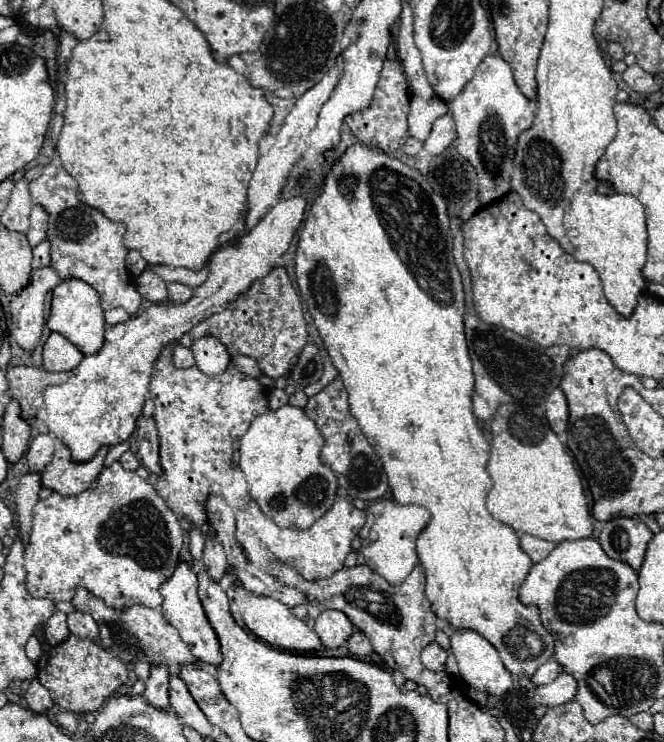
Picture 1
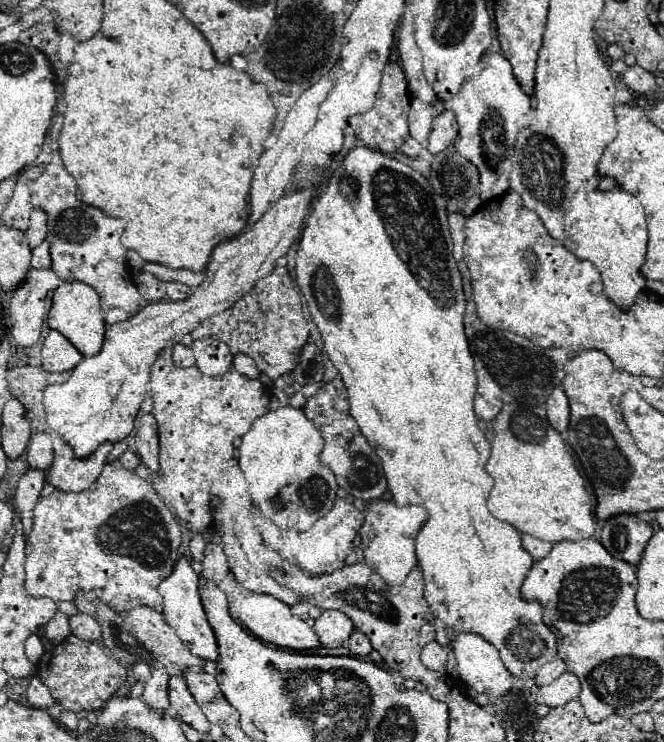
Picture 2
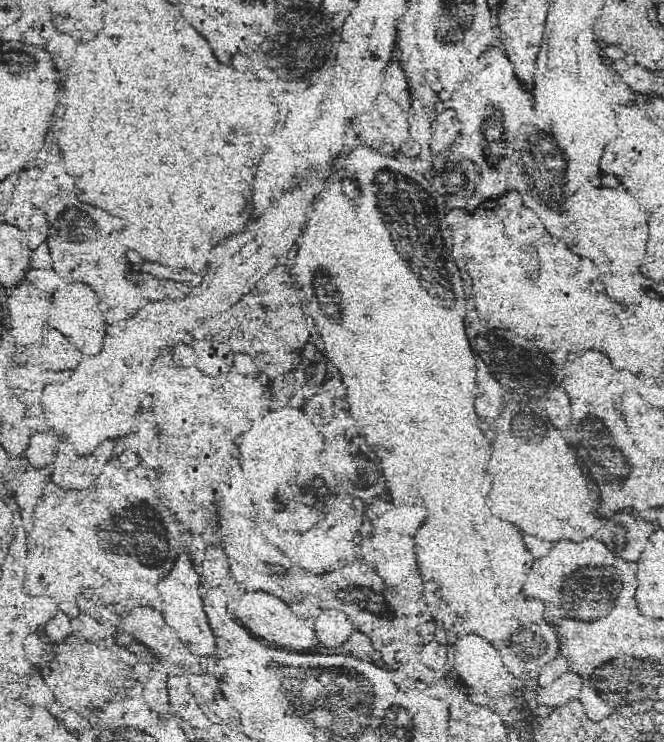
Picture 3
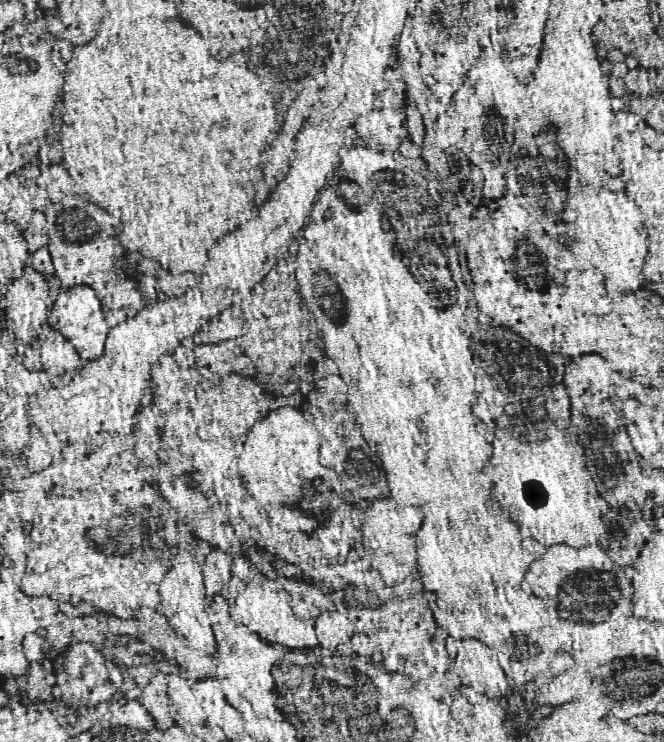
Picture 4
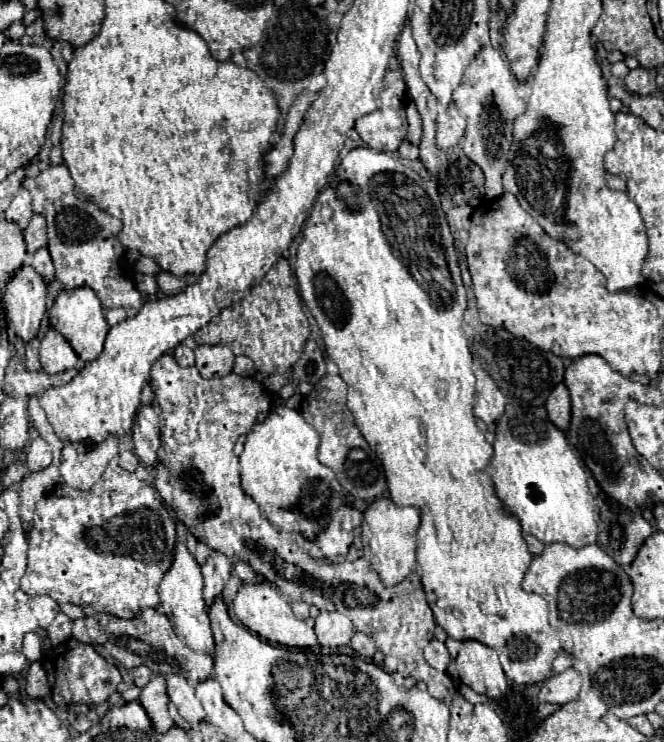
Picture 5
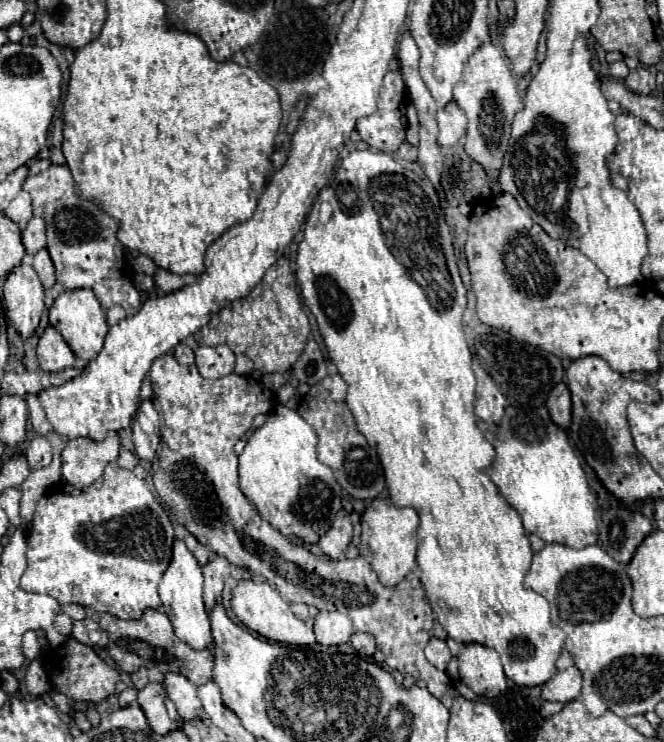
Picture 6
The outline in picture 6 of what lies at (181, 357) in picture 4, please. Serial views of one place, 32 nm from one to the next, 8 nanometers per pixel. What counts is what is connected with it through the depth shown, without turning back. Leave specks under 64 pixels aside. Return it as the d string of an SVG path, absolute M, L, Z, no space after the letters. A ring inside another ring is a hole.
M180 342L180 344L176 346L174 356L176 356L176 360L178 360L180 364L194 364L194 352L192 352L192 348L188 348L184 342Z

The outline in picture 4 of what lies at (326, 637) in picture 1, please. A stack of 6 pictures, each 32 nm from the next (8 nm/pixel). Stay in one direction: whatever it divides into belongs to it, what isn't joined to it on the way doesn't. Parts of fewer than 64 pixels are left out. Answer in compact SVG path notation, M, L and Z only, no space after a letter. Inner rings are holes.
M336 610L320 612L314 628L316 628L318 644L326 650L336 650L340 644L346 644L352 636L350 620Z

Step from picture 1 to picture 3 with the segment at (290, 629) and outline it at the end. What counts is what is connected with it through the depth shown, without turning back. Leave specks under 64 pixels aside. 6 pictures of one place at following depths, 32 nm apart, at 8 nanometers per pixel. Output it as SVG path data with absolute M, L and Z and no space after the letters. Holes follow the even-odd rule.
M252 590L244 592L238 602L236 618L254 636L258 636L260 640L264 640L268 644L276 644L276 646L282 646L288 650L304 650L304 648L318 646L318 638L314 634L314 624L294 616L290 610L290 604L270 592L252 592Z

